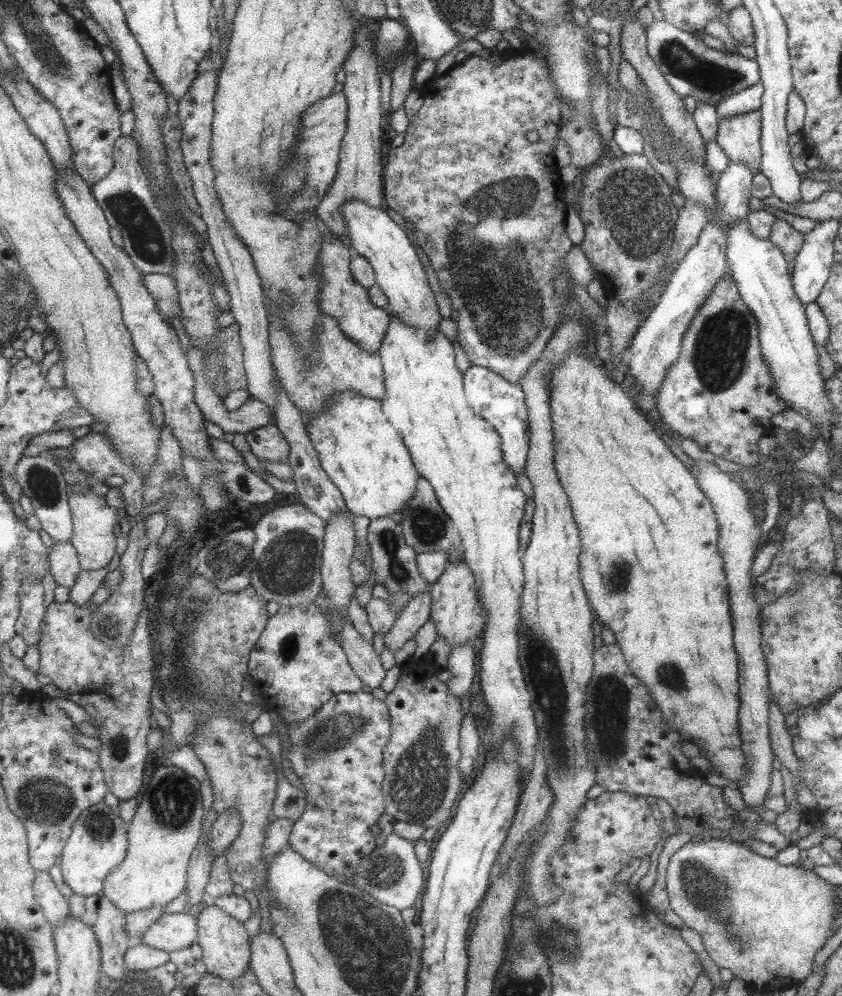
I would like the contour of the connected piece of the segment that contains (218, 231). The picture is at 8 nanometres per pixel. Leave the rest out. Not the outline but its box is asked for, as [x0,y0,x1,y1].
[177,70,275,423]

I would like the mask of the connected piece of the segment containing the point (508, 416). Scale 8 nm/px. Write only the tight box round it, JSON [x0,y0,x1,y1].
[463,366,529,472]

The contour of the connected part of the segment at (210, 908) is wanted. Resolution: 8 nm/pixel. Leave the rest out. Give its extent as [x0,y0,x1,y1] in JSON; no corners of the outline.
[194,901,251,980]

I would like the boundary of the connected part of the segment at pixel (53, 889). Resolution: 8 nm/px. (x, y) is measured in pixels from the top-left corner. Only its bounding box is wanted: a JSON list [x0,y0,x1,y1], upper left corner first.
[34,871,71,929]

